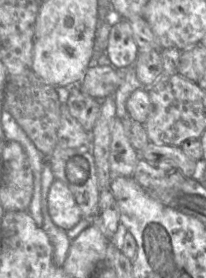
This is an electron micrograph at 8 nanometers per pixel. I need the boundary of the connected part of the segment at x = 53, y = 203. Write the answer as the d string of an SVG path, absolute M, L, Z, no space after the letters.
M55 180L49 189L48 207L52 221L66 232L84 219L73 193L60 180Z

